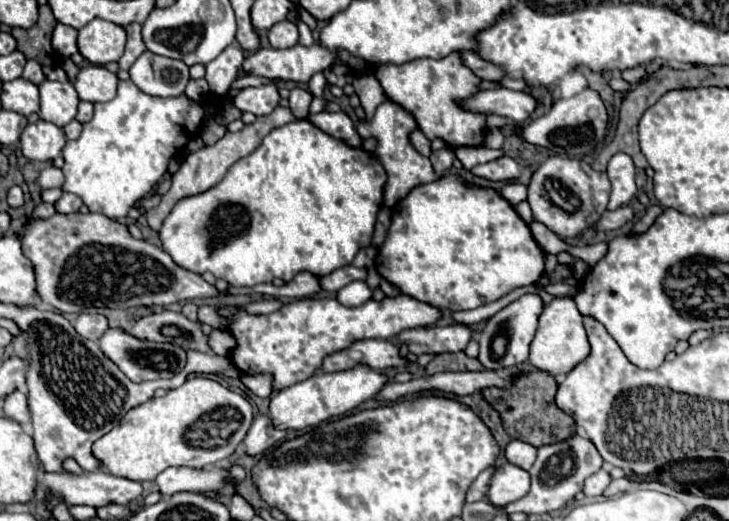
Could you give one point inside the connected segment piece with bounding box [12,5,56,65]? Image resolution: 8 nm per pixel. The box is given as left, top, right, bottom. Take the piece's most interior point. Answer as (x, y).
(35, 42)

